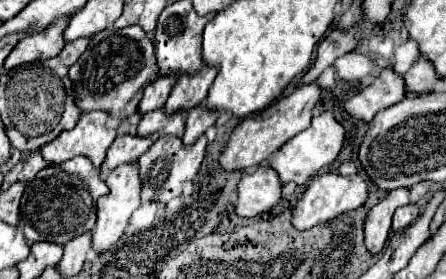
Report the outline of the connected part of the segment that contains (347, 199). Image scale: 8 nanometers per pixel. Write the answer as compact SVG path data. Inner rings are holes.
M326 172L326 174L318 174L310 180L306 192L302 194L302 198L298 200L298 204L294 206L294 216L292 216L292 224L298 230L308 230L316 224L322 222L330 222L336 216L356 210L360 208L368 198L368 184L360 174L350 174L350 176L342 176L338 172Z

